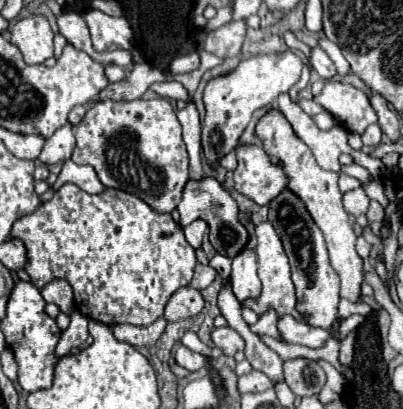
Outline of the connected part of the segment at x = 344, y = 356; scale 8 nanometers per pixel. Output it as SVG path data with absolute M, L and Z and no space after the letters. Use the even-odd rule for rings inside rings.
M348 332L346 338L340 340L340 362L350 366L352 358L354 358L354 342L356 342L356 332Z

